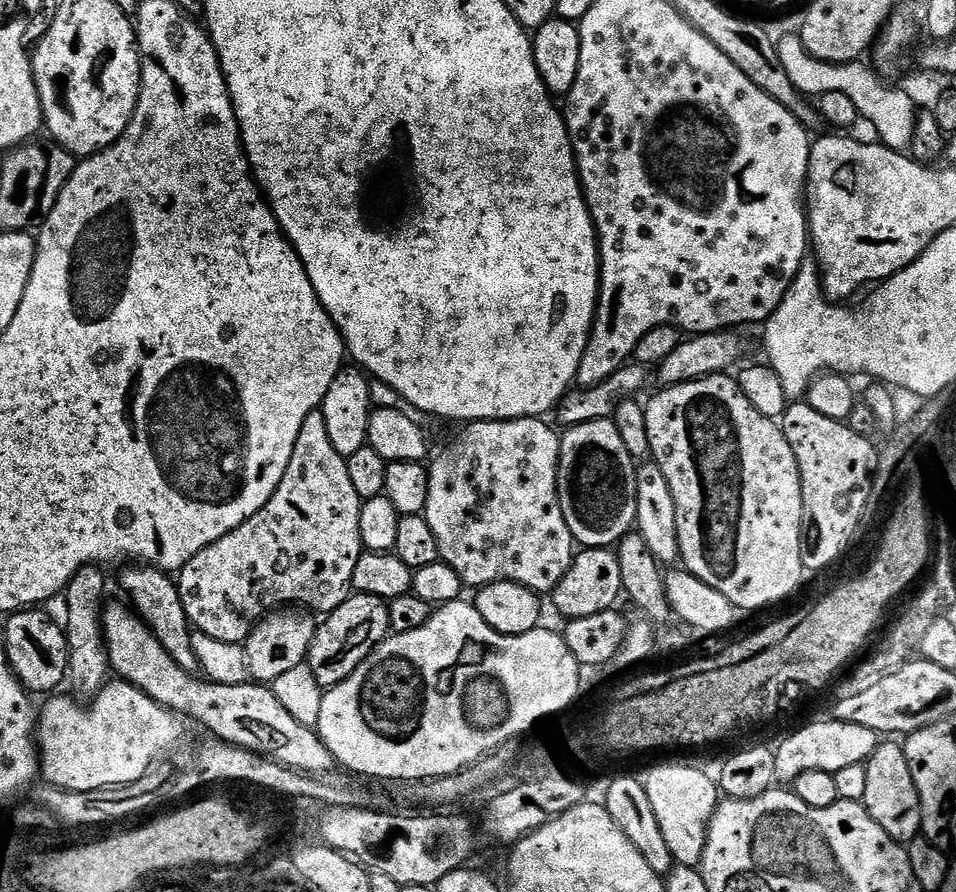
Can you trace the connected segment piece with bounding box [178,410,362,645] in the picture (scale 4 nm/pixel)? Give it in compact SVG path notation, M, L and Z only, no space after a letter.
M323 411L311 412L306 418L306 422L302 422L302 430L298 430L298 442L294 442L294 454L290 458L290 466L286 466L286 474L282 474L282 482L274 490L270 502L266 502L266 506L262 506L262 510L258 510L258 514L254 514L246 522L242 522L242 526L230 530L230 534L218 538L218 542L206 546L198 554L194 554L194 558L190 558L190 562L186 562L186 566L180 569L178 585L189 625L201 636L209 636L218 642L227 644L243 645L249 634L252 633L253 624L277 606L292 606L295 605L292 604L295 600L301 600L305 604L301 604L305 609L311 610L313 613L320 612L319 614L333 612L335 608L342 606L342 602L347 600L350 595L354 566L358 566L358 558L362 551L360 542L361 503L358 490L354 490L354 486L350 483L350 470L346 457L338 454L338 450L334 450L334 445L330 443L330 433L326 430L326 418Z

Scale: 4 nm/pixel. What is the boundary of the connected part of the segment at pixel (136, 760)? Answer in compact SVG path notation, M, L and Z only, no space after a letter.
M112 678L105 683L104 687L91 697L89 708L83 708L75 699L67 700L61 694L53 695L44 704L44 712L39 713L38 716L38 756L42 761L42 776L45 781L54 786L64 786L70 791L94 791L99 788L113 788L115 784L125 784L126 782L138 782L138 778L142 778L153 766L161 759L163 752L168 752L180 739L184 736L184 722L185 717L179 712L173 712L170 708L164 708L154 698L150 698L145 694L141 688L136 688L126 680L119 678Z

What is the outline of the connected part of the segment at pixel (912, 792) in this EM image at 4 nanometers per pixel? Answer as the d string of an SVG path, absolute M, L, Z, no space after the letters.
M877 743L876 749L863 765L862 773L862 803L868 816L874 818L874 822L878 822L878 826L882 826L882 830L886 830L892 840L907 842L921 835L920 799L908 768L904 765L901 745Z

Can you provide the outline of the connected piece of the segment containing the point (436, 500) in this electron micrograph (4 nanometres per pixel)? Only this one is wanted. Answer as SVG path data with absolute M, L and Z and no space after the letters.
M525 418L522 420L477 420L469 423L468 428L436 461L431 461L428 468L430 478L430 495L426 498L423 515L426 522L430 522L430 530L434 530L434 538L438 538L440 560L449 564L458 574L458 578L465 586L472 590L485 588L499 580L512 580L515 584L526 586L531 592L537 594L551 593L557 582L562 578L568 567L572 565L574 555L574 541L570 534L570 526L562 518L562 506L558 502L556 493L556 467L560 457L561 433L555 432L544 418Z

